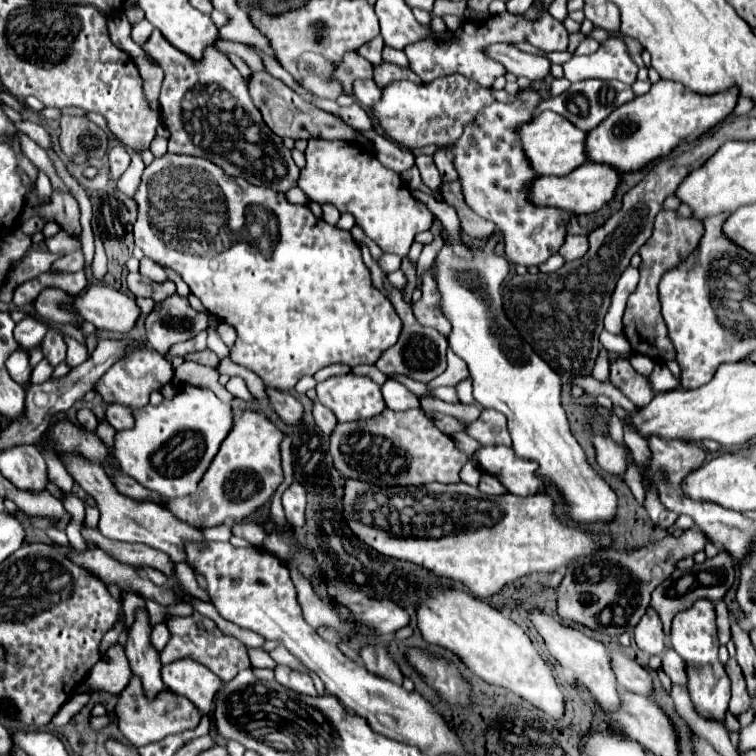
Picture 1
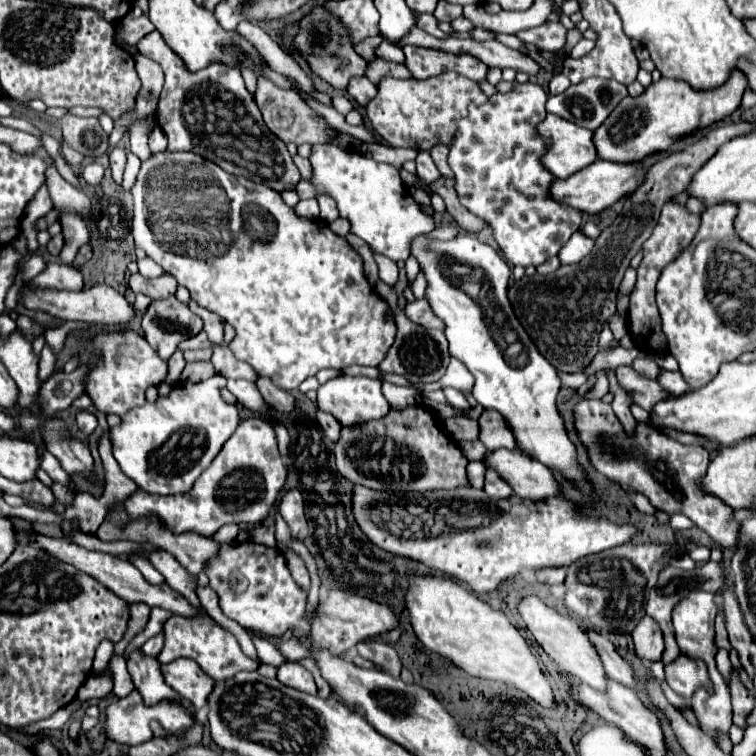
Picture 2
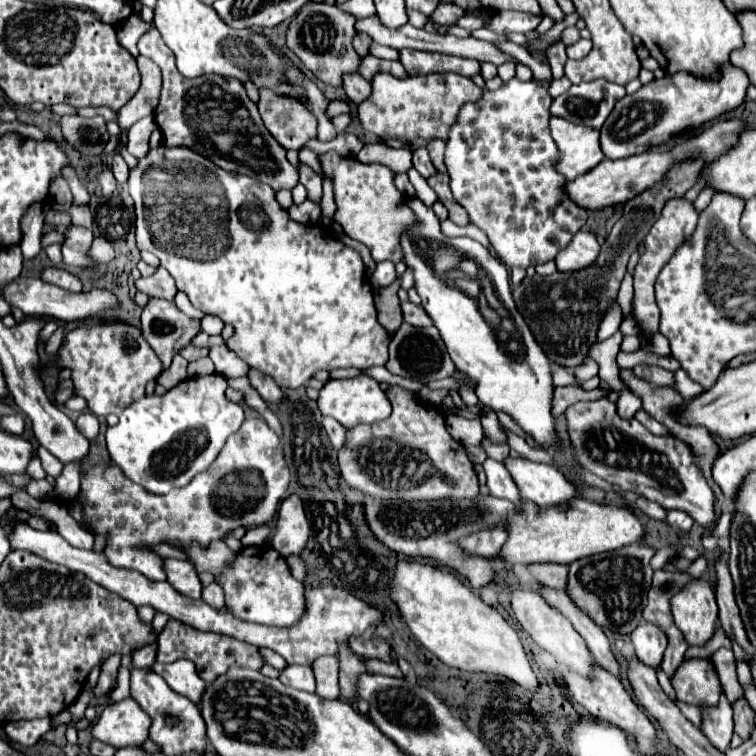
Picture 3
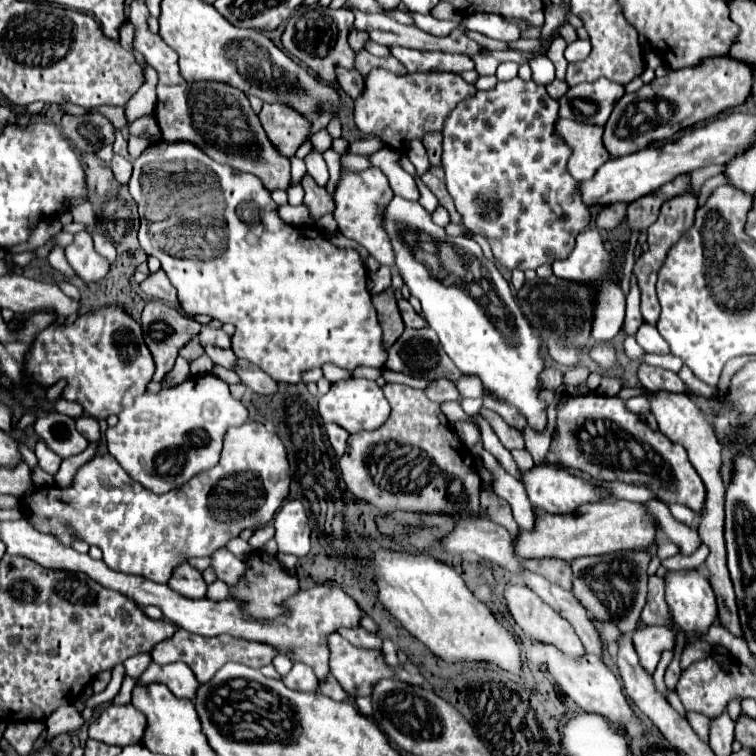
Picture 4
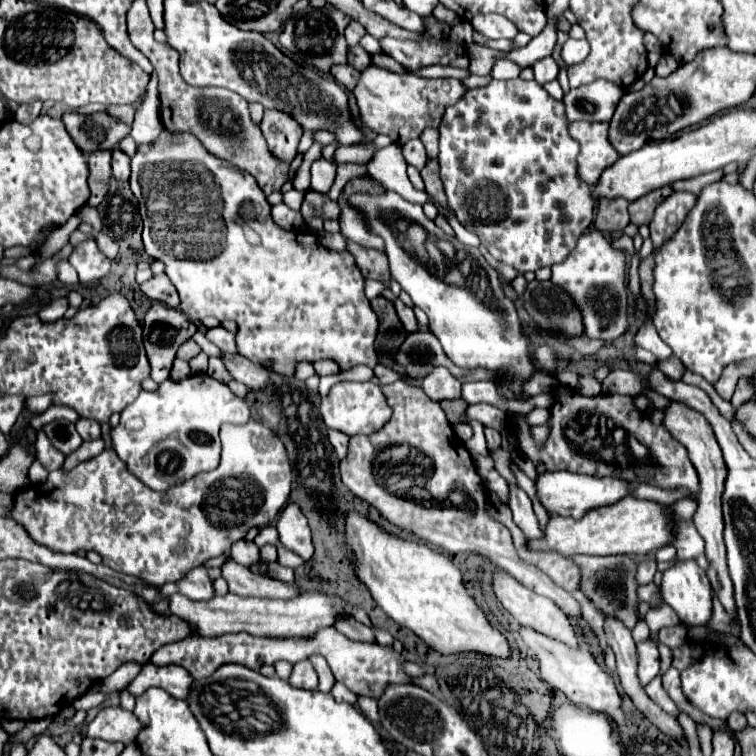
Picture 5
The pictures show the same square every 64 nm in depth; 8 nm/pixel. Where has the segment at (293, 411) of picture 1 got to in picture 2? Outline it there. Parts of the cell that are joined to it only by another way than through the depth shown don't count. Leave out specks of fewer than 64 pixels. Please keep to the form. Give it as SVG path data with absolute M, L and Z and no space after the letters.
M260 376L258 382L256 382L256 386L258 386L262 398L266 400L266 404L272 406L276 412L280 412L280 414L290 414L290 412L296 408L296 400L292 398L292 394L286 392L286 390L280 390L280 388L274 386L268 378Z

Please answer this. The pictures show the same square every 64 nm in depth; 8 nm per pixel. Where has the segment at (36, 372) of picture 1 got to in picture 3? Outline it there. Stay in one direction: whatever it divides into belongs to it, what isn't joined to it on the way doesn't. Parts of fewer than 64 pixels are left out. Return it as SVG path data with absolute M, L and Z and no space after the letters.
M66 323L58 327L52 336L46 340L46 344L44 344L44 352L46 352L48 356L54 356L54 354L60 350L60 346L64 338L65 325Z

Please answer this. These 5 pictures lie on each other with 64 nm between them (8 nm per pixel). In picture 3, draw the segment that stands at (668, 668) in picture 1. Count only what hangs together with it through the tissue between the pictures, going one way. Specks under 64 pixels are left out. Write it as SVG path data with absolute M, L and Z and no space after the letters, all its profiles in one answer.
M704 658L684 660L670 676L676 698L694 706L716 704L722 692L714 664Z

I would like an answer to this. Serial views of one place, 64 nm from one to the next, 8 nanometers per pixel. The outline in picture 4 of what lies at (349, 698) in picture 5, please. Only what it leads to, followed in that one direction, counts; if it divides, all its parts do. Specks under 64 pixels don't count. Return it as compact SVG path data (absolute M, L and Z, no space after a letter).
M326 674L326 682L320 682L318 692L320 692L320 694L326 694L326 696L332 698L332 700L346 700L346 698L348 698L348 694L340 688L338 680L336 680L332 674Z

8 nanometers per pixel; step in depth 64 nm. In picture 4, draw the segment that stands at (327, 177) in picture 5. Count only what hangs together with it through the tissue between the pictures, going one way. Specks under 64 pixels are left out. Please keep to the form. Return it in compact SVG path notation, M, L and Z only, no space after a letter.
M310 152L304 156L304 162L306 162L306 168L308 172L314 176L314 180L324 186L328 182L328 168L326 168L326 162L322 158L322 154L318 152Z

